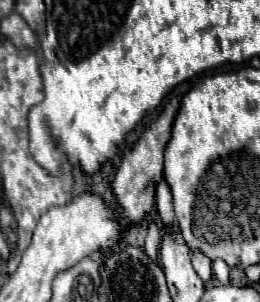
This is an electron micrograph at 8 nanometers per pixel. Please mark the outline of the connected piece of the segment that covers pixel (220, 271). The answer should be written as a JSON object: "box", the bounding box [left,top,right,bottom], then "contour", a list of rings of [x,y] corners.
{"box":[212,260,230,284],"contour":[[[214,260],[212,262],[212,272],[214,272],[214,276],[222,282],[222,284],[228,284],[228,276],[230,276],[230,266],[224,262],[224,260]]]}

